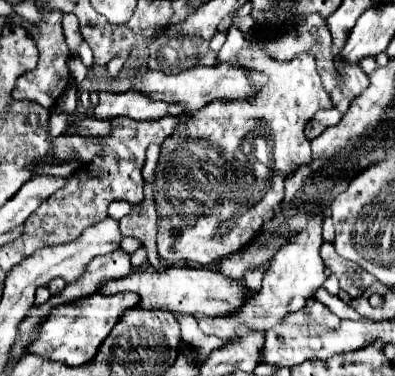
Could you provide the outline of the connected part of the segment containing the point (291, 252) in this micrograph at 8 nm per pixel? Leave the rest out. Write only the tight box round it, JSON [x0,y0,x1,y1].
[198,215,326,341]

